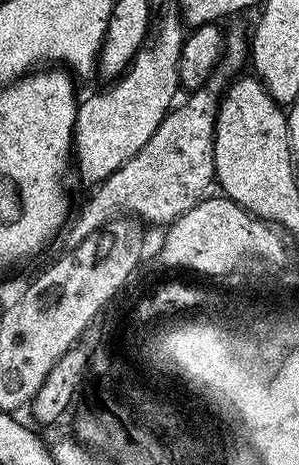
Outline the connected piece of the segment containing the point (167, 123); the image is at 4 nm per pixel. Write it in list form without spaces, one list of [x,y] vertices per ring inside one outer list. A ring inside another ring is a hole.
[[[230,30],[226,34],[225,40],[225,52],[222,53],[221,62],[217,65],[217,68],[213,70],[212,75],[208,79],[207,85],[204,85],[202,88],[196,89],[193,92],[188,94],[188,101],[185,102],[181,107],[176,106],[169,114],[165,117],[163,123],[156,128],[154,135],[151,135],[151,139],[147,139],[147,143],[142,147],[142,149],[137,152],[137,154],[132,157],[127,163],[123,163],[123,167],[119,167],[119,171],[115,171],[106,181],[100,182],[96,186],[97,189],[89,197],[89,202],[82,207],[81,210],[76,210],[75,216],[68,222],[67,228],[64,230],[63,238],[65,237],[65,245],[72,247],[83,243],[83,239],[87,239],[87,235],[97,232],[97,230],[102,229],[102,227],[108,222],[113,221],[117,217],[124,217],[126,215],[142,222],[148,223],[150,221],[153,225],[161,225],[160,227],[168,227],[173,224],[175,219],[179,219],[187,211],[191,211],[191,207],[195,207],[203,198],[210,192],[209,184],[212,186],[214,184],[215,178],[213,176],[213,168],[215,167],[215,155],[213,154],[213,139],[214,139],[214,127],[217,122],[217,111],[220,105],[220,99],[224,94],[226,87],[228,86],[229,81],[231,81],[235,76],[238,76],[244,69],[242,69],[244,63],[246,66],[247,60],[249,57],[249,41],[248,38],[239,32]]]

